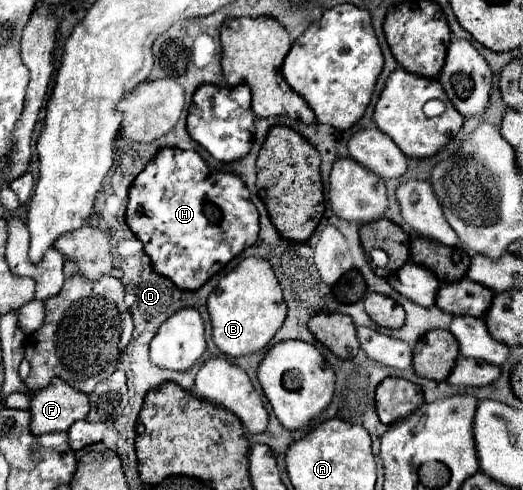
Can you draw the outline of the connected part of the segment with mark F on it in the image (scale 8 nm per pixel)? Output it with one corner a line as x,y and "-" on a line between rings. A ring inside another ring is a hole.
51,380
45,390
31,394
31,432
67,432
77,420
89,414
89,396
71,388
63,380

